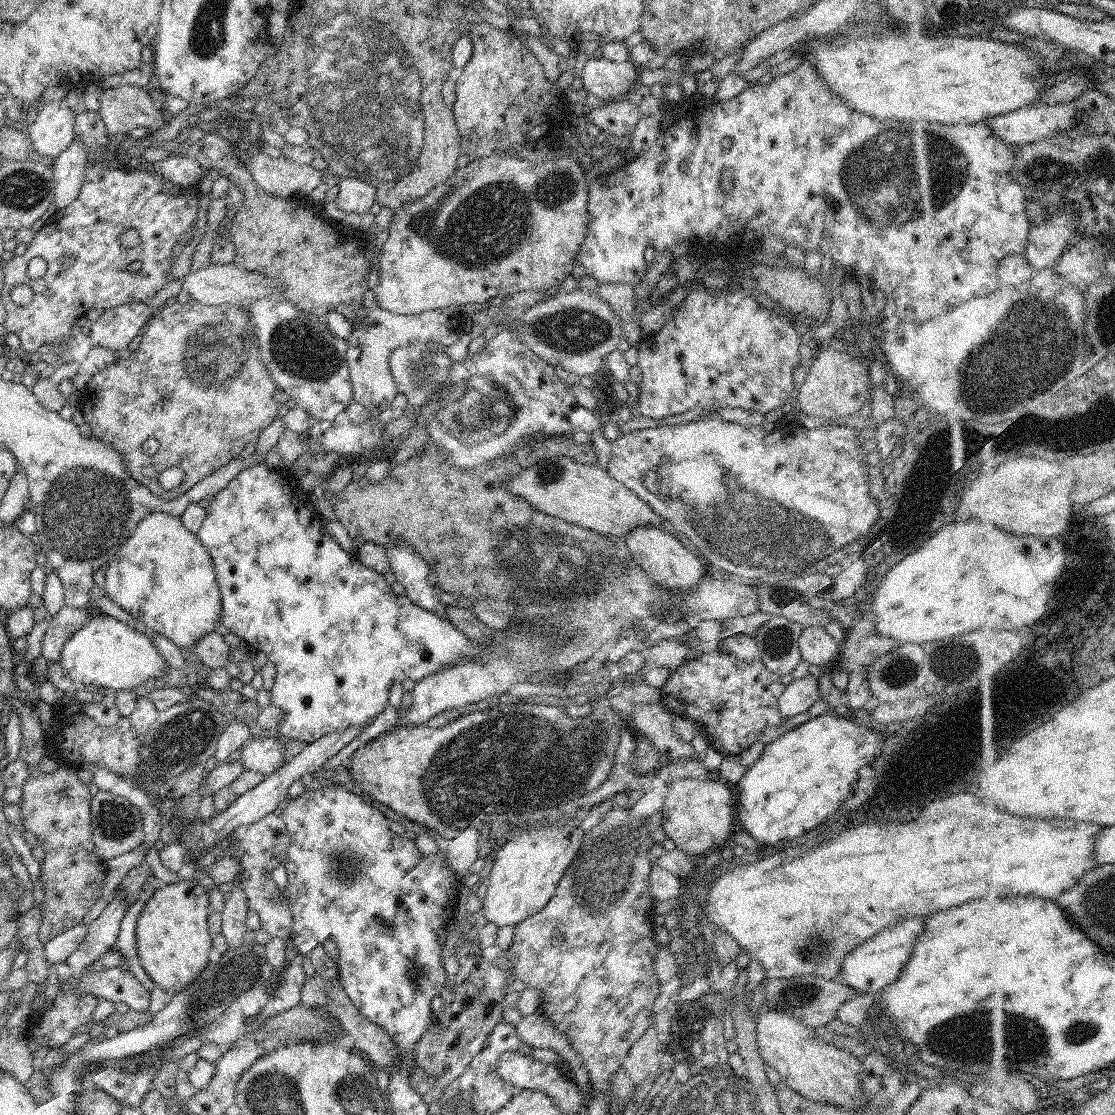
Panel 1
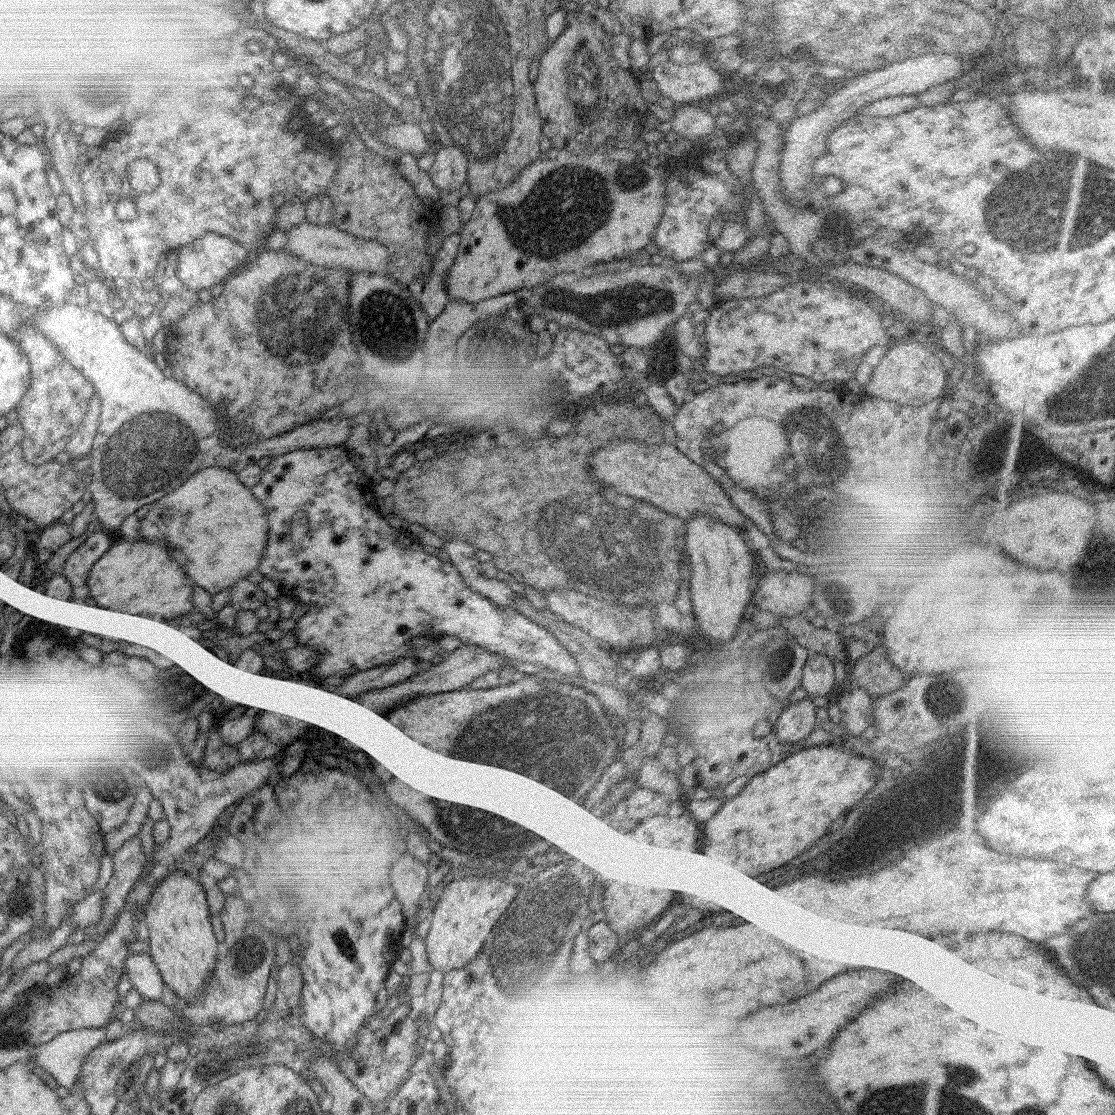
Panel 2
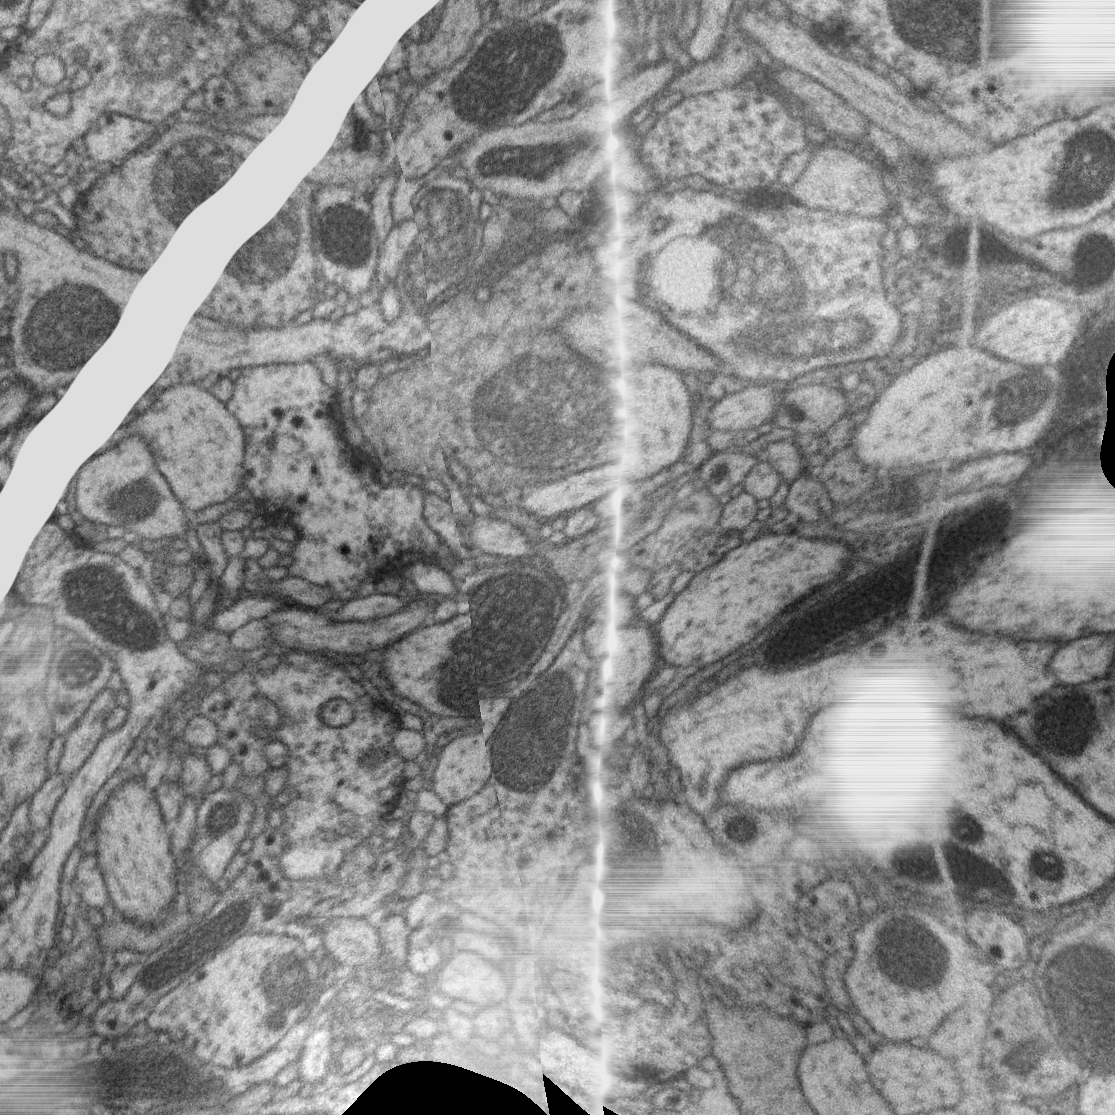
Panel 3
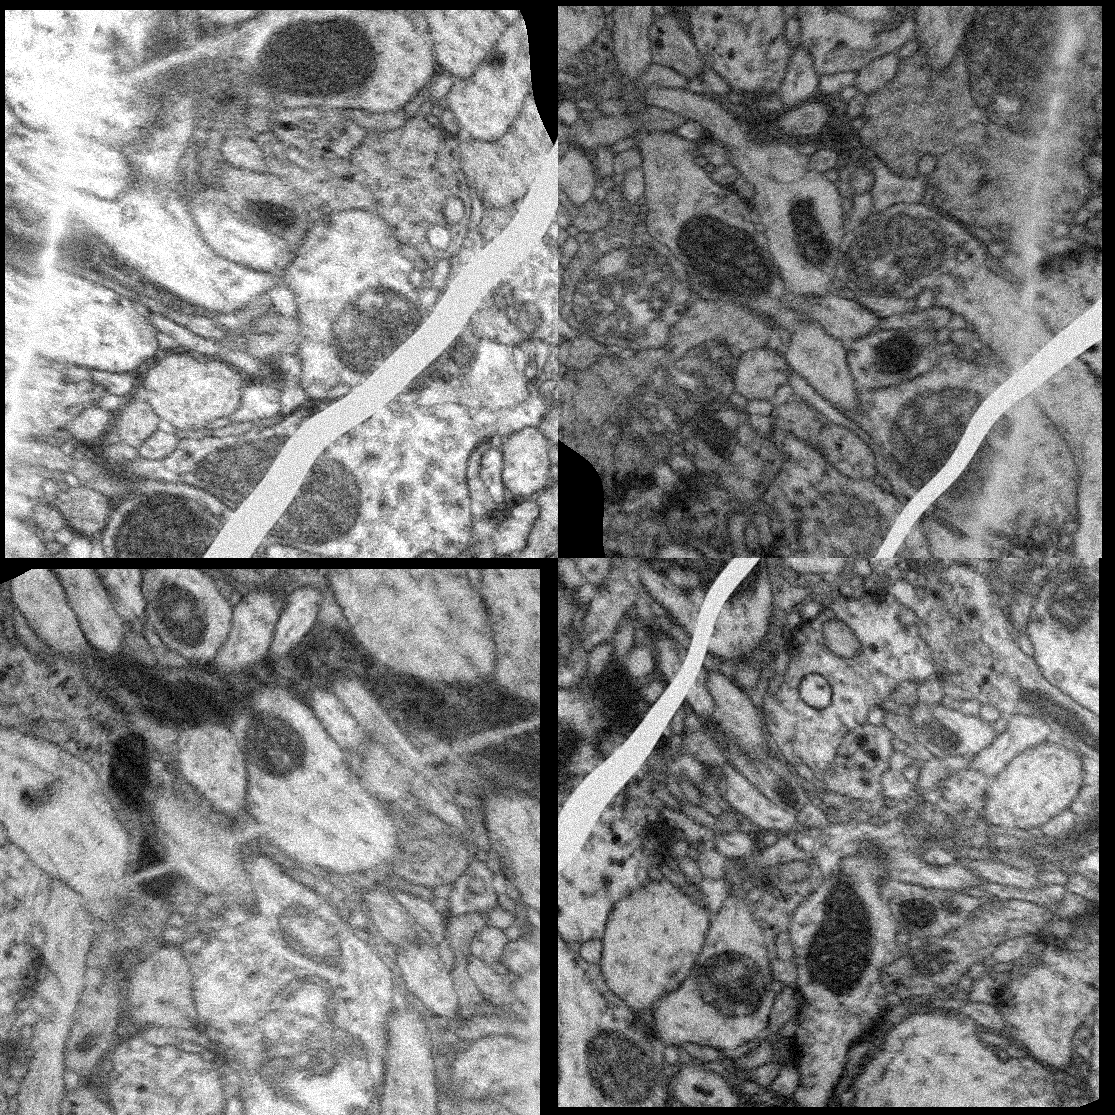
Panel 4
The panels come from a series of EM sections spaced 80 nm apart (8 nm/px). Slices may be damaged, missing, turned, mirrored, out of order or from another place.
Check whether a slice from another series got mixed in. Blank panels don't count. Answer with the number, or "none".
none

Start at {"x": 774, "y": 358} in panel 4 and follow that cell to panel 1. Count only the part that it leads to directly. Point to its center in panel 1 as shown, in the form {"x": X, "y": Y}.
{"x": 355, "y": 197}

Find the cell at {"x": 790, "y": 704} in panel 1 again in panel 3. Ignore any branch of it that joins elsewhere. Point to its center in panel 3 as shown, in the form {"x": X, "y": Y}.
{"x": 738, "y": 515}

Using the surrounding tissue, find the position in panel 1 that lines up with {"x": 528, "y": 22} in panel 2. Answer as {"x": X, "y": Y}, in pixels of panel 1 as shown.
{"x": 435, "y": 46}

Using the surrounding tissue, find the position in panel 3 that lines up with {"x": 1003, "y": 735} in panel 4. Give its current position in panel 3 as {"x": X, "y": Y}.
{"x": 207, "y": 871}

